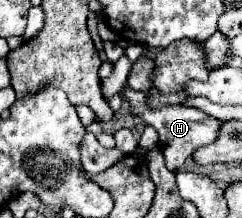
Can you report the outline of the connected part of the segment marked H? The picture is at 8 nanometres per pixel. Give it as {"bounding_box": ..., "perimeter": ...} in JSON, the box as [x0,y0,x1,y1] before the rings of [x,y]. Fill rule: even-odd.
{"bounding_box":[125,86,223,172],"perimeter":[[[125,86],[125,98],[131,106],[131,112],[159,132],[161,150],[165,154],[165,164],[169,170],[175,172],[195,152],[195,148],[199,148],[201,144],[211,144],[217,138],[217,132],[223,124],[221,120],[211,118],[197,108],[185,108],[185,106],[173,106],[173,104],[167,104],[163,108],[151,108],[147,104],[147,96],[149,92],[135,92],[129,86]]]}

